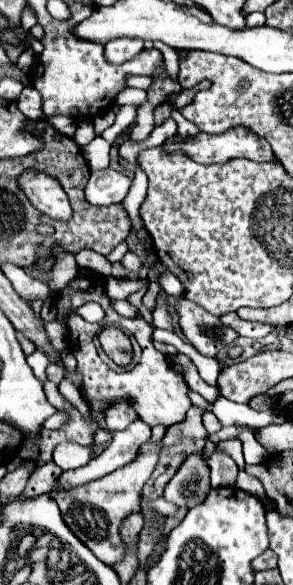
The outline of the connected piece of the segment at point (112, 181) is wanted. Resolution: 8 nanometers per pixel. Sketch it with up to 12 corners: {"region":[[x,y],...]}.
{"region":[[115,169],[91,171],[85,197],[121,203],[133,179]]}

